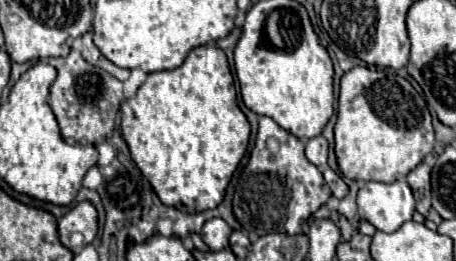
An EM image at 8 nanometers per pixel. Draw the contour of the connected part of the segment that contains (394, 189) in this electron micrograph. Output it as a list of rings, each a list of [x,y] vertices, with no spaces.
[[[397,180],[391,184],[365,182],[365,184],[361,184],[361,188],[357,192],[357,206],[359,206],[359,214],[365,220],[369,220],[377,230],[395,232],[403,222],[411,220],[411,216],[415,212],[415,198],[405,180]]]

